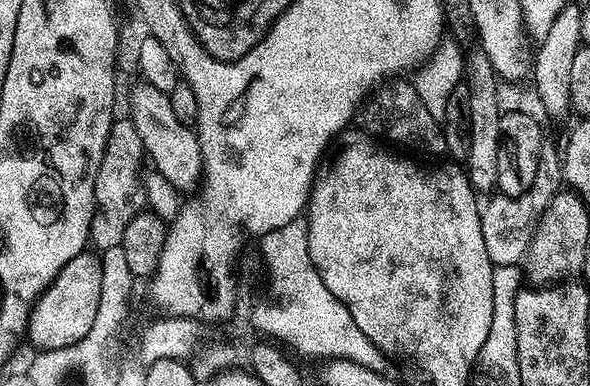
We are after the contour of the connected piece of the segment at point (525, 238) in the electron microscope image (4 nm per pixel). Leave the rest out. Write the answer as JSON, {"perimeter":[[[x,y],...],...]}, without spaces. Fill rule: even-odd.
{"perimeter":[[[545,141],[537,161],[533,187],[529,187],[523,195],[515,197],[494,194],[489,199],[492,200],[487,205],[485,203],[480,210],[481,233],[492,265],[519,265],[526,258],[536,227],[548,209],[549,203],[552,202],[553,195],[562,190],[563,184],[563,160],[560,148],[551,144],[551,141]]]}

